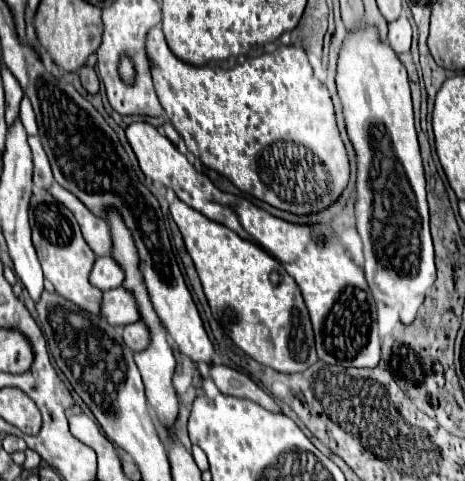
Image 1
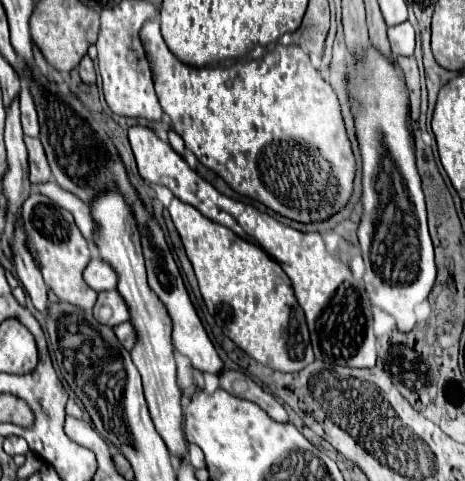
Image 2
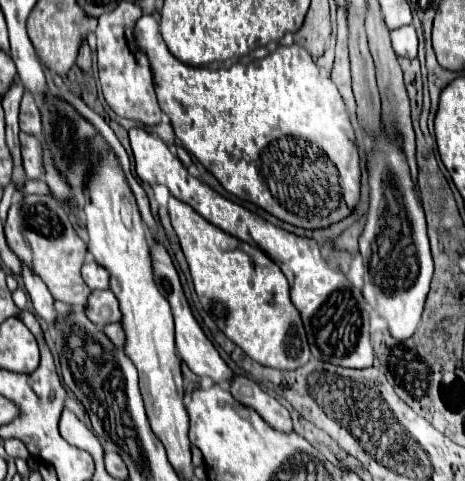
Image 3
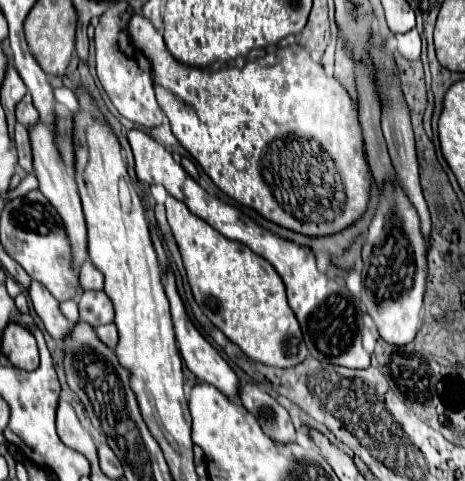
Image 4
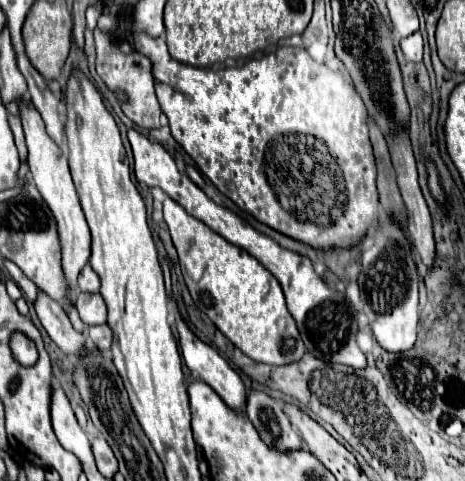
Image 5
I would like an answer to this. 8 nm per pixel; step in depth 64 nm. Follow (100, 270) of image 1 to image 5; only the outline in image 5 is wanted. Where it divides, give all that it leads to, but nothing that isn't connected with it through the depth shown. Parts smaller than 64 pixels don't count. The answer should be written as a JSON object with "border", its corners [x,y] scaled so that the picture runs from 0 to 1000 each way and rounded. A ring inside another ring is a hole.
{"border":[[[189,549],[176,557],[176,565],[168,574],[168,599],[176,607],[211,607],[211,599],[215,599],[215,582],[211,582],[206,565]]]}

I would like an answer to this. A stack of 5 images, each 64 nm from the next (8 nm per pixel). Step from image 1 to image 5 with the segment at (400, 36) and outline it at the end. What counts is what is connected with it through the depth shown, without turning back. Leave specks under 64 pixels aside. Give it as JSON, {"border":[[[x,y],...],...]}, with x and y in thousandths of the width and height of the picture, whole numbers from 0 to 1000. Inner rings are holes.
{"border":[[[895,67],[895,71],[877,75],[877,79],[865,79],[860,96],[865,96],[865,108],[869,108],[869,116],[873,116],[877,125],[886,125],[886,129],[908,129],[912,91],[908,91],[903,67]]]}

